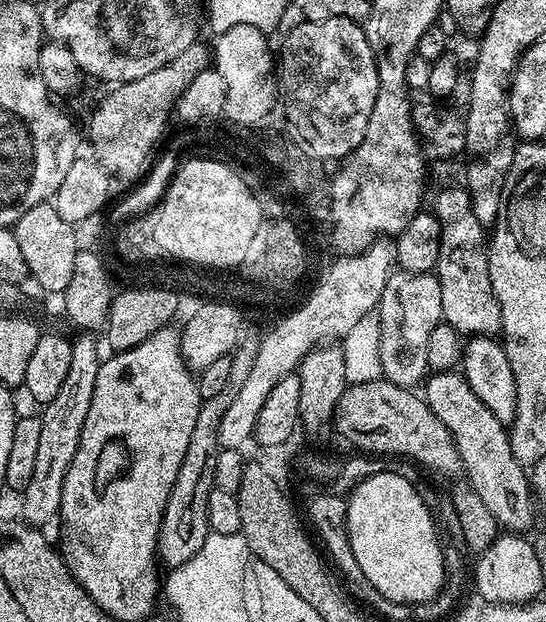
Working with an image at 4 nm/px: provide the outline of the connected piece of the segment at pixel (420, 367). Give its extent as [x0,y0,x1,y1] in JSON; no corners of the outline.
[378,269,442,388]

